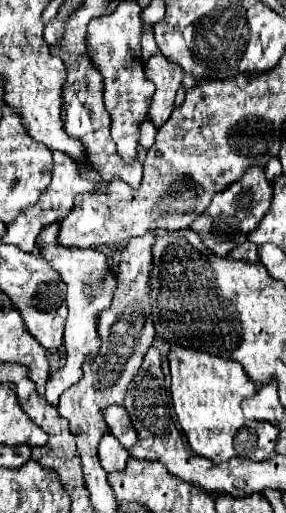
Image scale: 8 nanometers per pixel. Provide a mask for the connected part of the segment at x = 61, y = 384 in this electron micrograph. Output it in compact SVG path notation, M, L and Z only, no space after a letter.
M46 225L38 235L38 245L42 247L40 255L62 275L62 281L68 287L66 303L68 303L68 319L64 329L64 345L66 345L66 363L60 371L52 373L46 385L46 399L58 407L59 397L74 381L82 377L82 363L88 355L96 355L100 349L100 337L96 333L96 319L102 309L108 309L114 295L114 277L106 269L106 257L98 249L68 249L58 245L56 241L58 225Z

